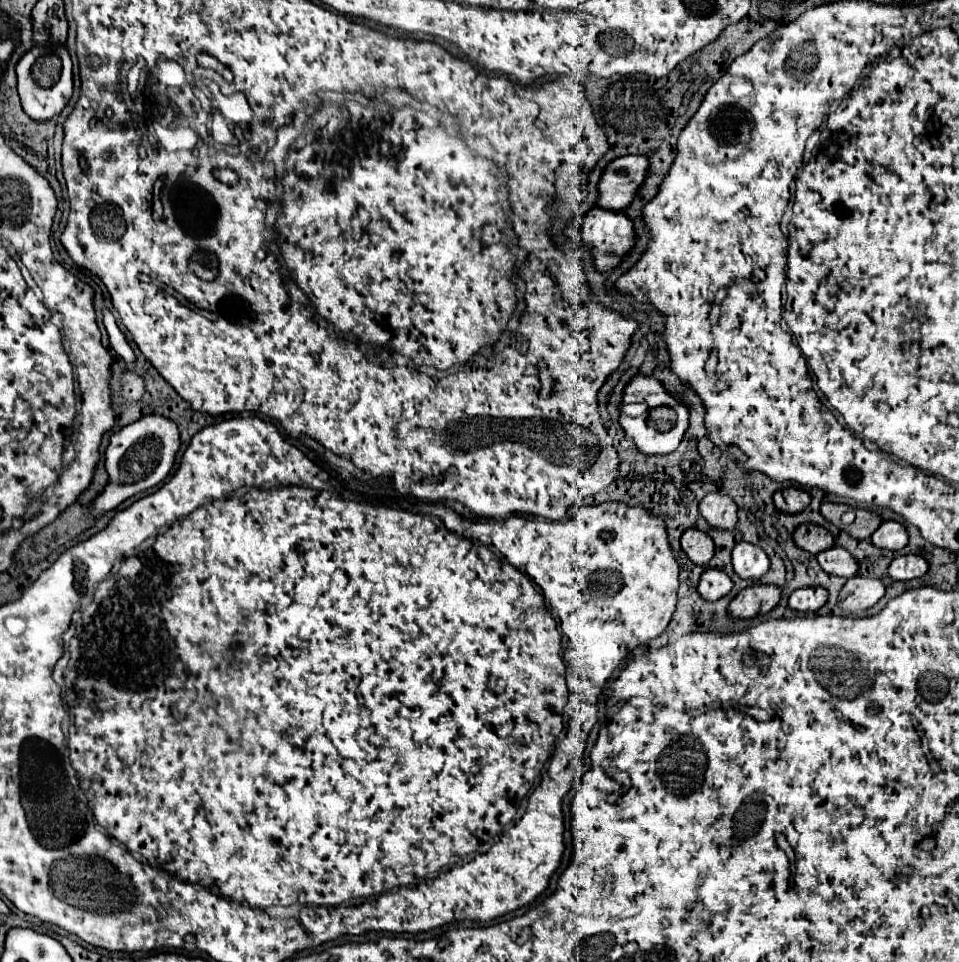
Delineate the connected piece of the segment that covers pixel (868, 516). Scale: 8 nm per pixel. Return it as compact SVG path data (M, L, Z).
M856 511L856 521L848 527L842 525L842 529L848 531L848 535L854 537L854 539L870 539L870 535L878 529L880 523L882 523L882 519L876 513Z

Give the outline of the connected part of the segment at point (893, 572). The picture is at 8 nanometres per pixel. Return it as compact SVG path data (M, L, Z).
M918 555L896 557L888 567L888 575L894 581L910 581L910 579L922 577L926 571L928 571L928 563Z

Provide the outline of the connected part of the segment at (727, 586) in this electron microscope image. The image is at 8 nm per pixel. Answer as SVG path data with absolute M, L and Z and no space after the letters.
M706 569L700 577L698 593L706 601L718 601L732 589L730 577L720 569Z

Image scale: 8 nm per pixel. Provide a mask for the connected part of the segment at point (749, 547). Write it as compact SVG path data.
M740 541L732 549L732 567L738 577L758 581L760 577L766 575L768 567L770 567L770 559L760 547Z

